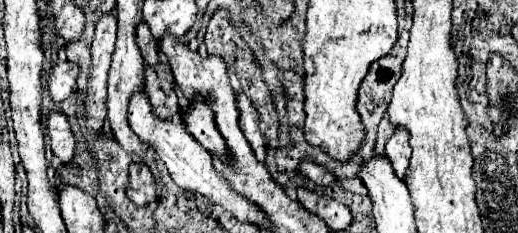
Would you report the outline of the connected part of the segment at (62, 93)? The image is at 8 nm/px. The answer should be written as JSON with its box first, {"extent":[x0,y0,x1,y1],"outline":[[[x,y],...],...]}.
{"extent":[46,60,78,102],"outline":[[[68,60],[54,64],[52,70],[50,70],[50,76],[46,80],[48,96],[54,102],[66,100],[72,94],[72,90],[76,88],[76,76],[78,76],[78,66],[76,64],[72,64]]]}

